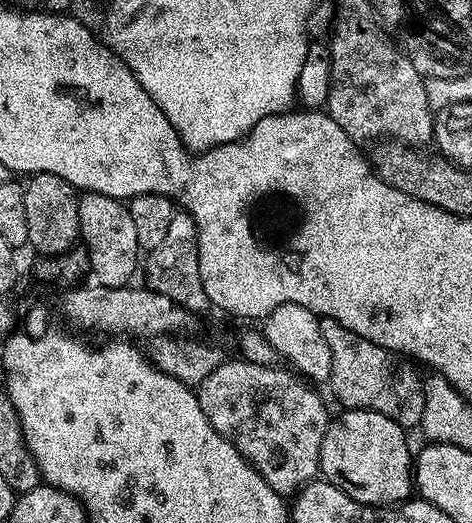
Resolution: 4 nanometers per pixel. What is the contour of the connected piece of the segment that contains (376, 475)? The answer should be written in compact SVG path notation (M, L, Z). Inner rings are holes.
M343 409L341 413L339 418L329 419L324 440L320 444L318 469L321 477L352 496L352 500L369 506L393 506L407 501L415 489L414 462L412 450L410 454L410 446L406 443L407 431L396 424L396 420L388 420L388 416L380 412Z

